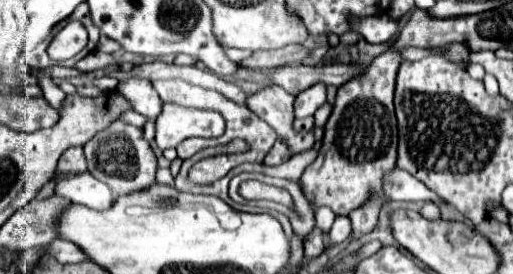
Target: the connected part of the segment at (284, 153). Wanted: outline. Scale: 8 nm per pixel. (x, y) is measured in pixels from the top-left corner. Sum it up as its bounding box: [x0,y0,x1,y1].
[265,140,293,164]

